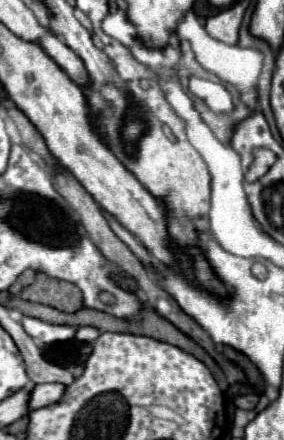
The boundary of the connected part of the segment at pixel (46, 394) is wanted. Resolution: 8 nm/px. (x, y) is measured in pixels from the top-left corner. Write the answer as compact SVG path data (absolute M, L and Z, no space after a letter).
M42 383L42 385L36 385L32 387L32 393L30 393L30 409L40 409L40 407L46 407L46 405L52 405L56 401L60 401L60 397L64 395L64 385L60 383Z

